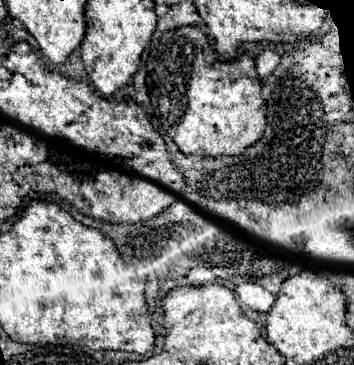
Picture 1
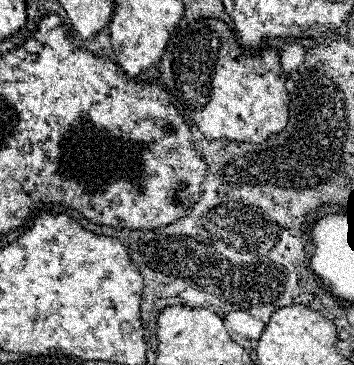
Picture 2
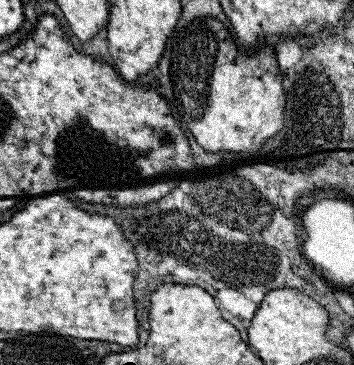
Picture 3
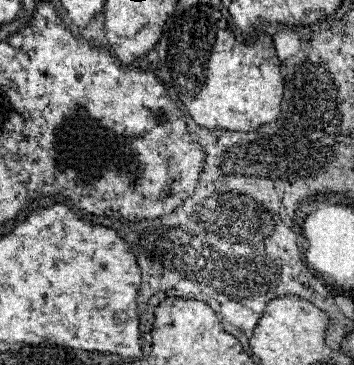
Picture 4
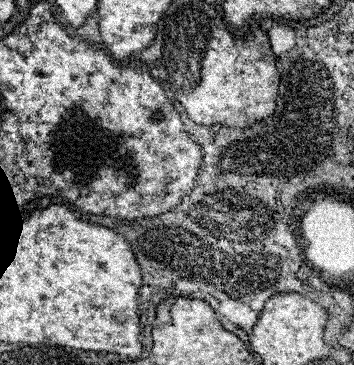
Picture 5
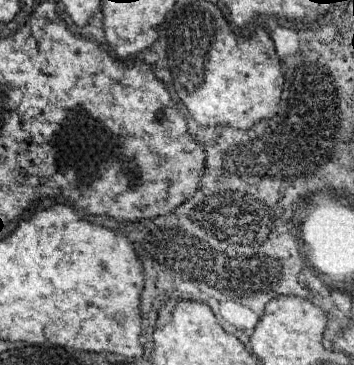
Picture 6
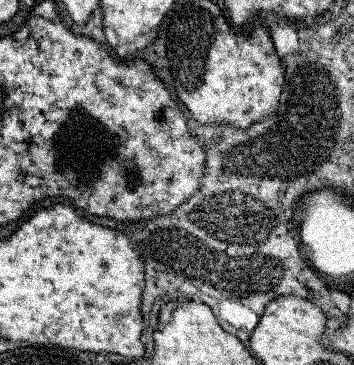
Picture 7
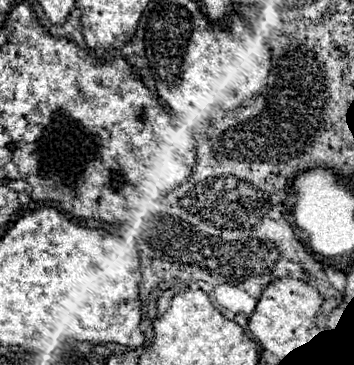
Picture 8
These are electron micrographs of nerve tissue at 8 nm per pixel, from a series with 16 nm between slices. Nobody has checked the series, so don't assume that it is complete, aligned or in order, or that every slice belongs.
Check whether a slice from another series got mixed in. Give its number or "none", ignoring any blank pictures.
none

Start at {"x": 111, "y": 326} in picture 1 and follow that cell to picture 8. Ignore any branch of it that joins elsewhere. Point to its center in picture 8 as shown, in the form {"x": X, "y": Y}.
{"x": 51, "y": 284}

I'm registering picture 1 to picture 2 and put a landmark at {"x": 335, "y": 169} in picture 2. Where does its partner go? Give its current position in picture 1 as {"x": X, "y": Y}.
{"x": 313, "y": 178}

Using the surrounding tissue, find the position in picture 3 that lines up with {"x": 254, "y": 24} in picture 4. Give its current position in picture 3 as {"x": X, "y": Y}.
{"x": 256, "y": 33}

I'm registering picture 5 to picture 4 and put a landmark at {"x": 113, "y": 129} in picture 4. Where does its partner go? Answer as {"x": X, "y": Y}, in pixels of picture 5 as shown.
{"x": 110, "y": 128}

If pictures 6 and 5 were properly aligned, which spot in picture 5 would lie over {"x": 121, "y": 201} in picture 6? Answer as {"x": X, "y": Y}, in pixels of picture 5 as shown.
{"x": 119, "y": 200}

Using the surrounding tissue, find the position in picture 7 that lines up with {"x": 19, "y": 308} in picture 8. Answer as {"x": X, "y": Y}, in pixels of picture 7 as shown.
{"x": 30, "y": 304}

